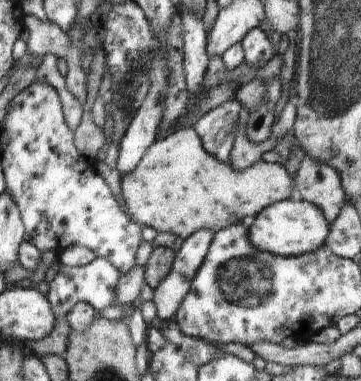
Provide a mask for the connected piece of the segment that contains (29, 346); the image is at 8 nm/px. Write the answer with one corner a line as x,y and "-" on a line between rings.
67,317
55,319
55,325
50,334
42,340
23,342
24,348
37,357
51,354
64,358
66,354
67,338
71,331
71,326

